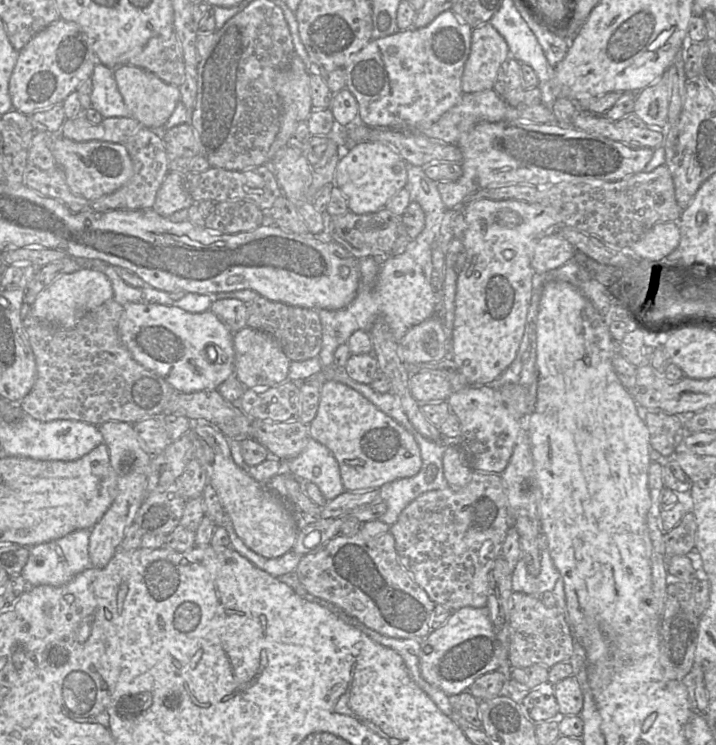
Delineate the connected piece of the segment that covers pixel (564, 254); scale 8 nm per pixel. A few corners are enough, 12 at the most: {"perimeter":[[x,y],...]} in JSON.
{"perimeter":[[555,229],[538,240],[531,266],[542,276],[575,257]]}

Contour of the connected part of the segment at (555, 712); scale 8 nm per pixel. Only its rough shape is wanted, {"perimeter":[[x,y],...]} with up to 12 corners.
{"perimeter":[[554,685],[531,690],[522,706],[534,723],[561,716]]}

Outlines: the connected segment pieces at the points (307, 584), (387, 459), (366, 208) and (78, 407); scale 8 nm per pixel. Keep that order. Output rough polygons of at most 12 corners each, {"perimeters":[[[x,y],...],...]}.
{"perimeters":[[[389,531],[303,556],[309,593],[380,634],[424,639],[436,604]],[[321,385],[309,435],[346,491],[422,467],[414,436],[362,394]],[[382,142],[346,149],[338,186],[354,214],[375,213],[408,182]],[[114,298],[70,329],[31,312],[42,422],[134,424],[178,391],[133,359]]]}

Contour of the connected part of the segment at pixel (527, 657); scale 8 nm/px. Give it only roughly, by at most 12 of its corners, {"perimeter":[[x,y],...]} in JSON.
{"perimeter":[[510,596],[512,668],[569,661],[574,637],[564,611]]}

